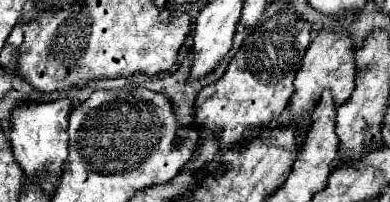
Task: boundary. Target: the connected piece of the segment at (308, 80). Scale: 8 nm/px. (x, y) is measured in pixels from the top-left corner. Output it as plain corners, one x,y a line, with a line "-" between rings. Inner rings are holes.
323,28
313,38
313,42
303,58
303,66
295,76
295,94
291,96
291,110
313,110
317,98
321,96
321,92
325,88
331,88
337,104
343,104
355,88
357,66
355,66
353,48
355,48
355,44
347,32
335,32
335,30

